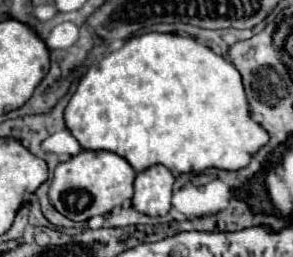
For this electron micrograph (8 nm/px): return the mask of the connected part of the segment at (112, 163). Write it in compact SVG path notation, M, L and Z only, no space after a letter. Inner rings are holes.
M80 151L78 155L70 157L68 161L60 163L54 169L48 197L52 207L60 211L64 217L84 223L90 217L108 215L124 201L130 201L134 193L132 191L134 177L136 171L132 169L132 165L112 151Z

